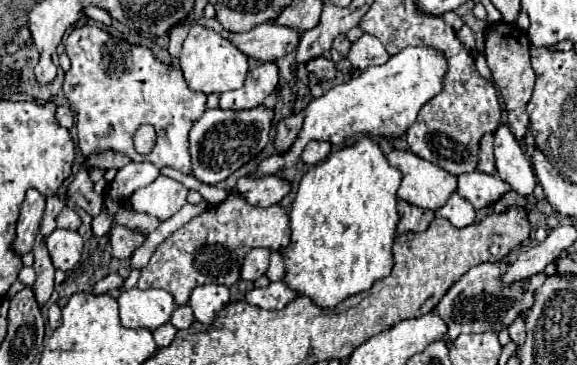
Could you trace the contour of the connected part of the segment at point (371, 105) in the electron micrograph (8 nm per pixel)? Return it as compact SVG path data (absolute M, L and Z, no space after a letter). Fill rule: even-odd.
M406 47L398 55L390 57L388 63L364 69L352 81L332 87L320 99L312 99L306 105L304 127L296 143L286 153L264 159L258 165L258 171L252 175L272 175L278 169L294 167L300 161L302 149L312 139L342 143L346 137L352 137L356 133L388 137L402 135L416 121L420 107L424 107L428 99L436 97L442 91L446 71L448 63L444 59L444 53L436 51L434 47Z

